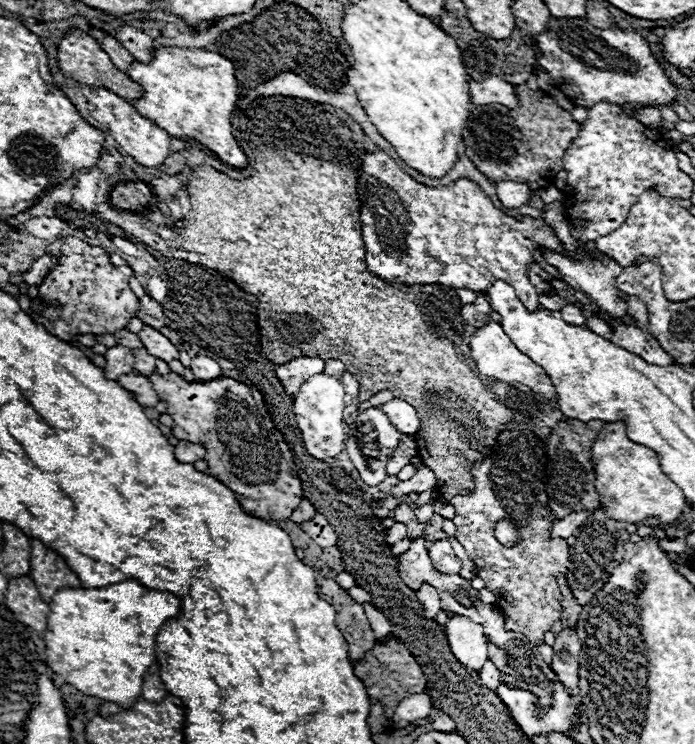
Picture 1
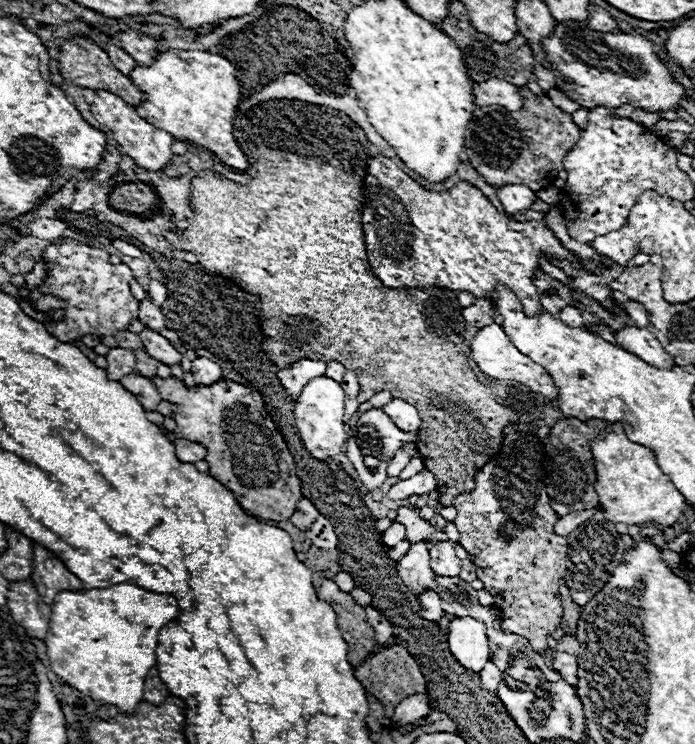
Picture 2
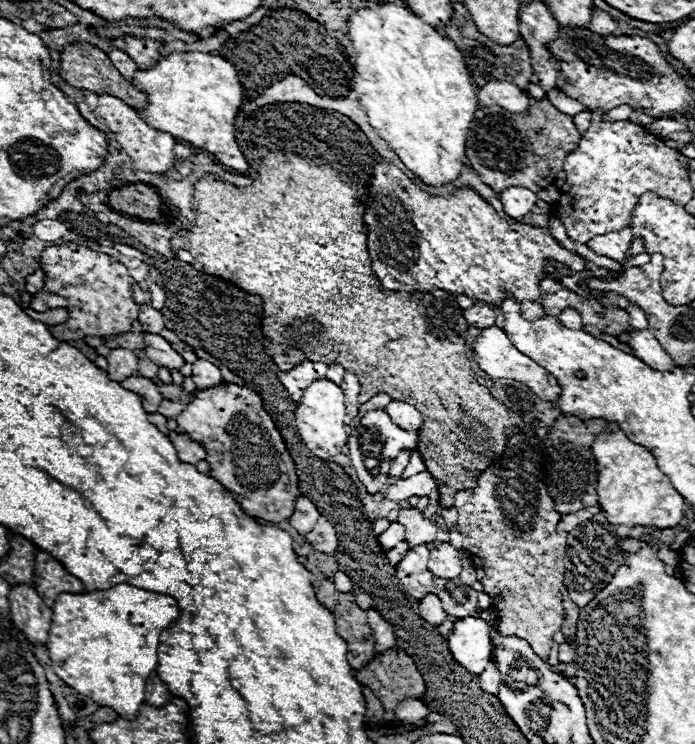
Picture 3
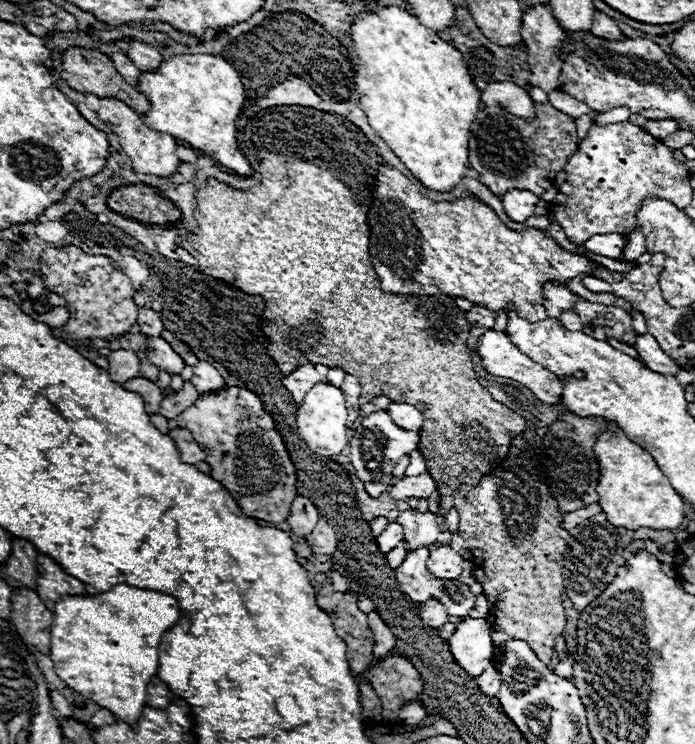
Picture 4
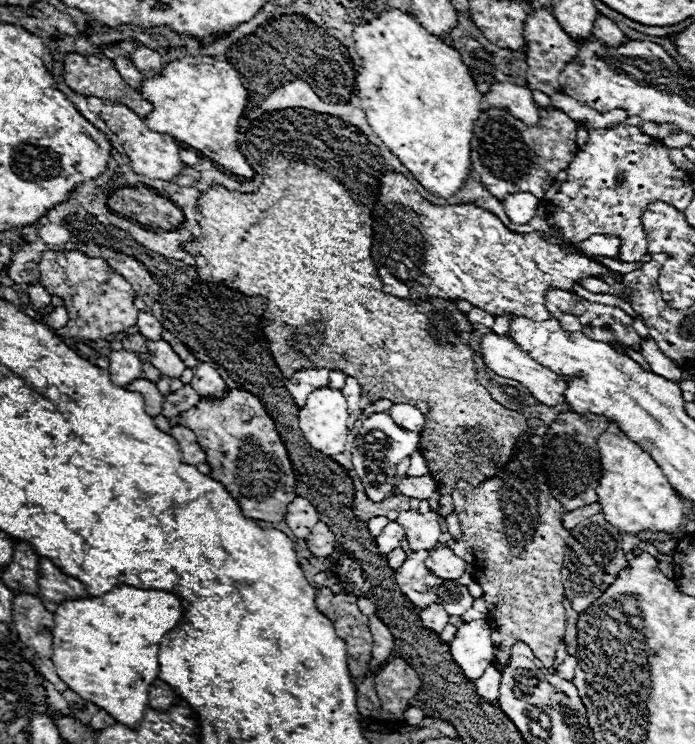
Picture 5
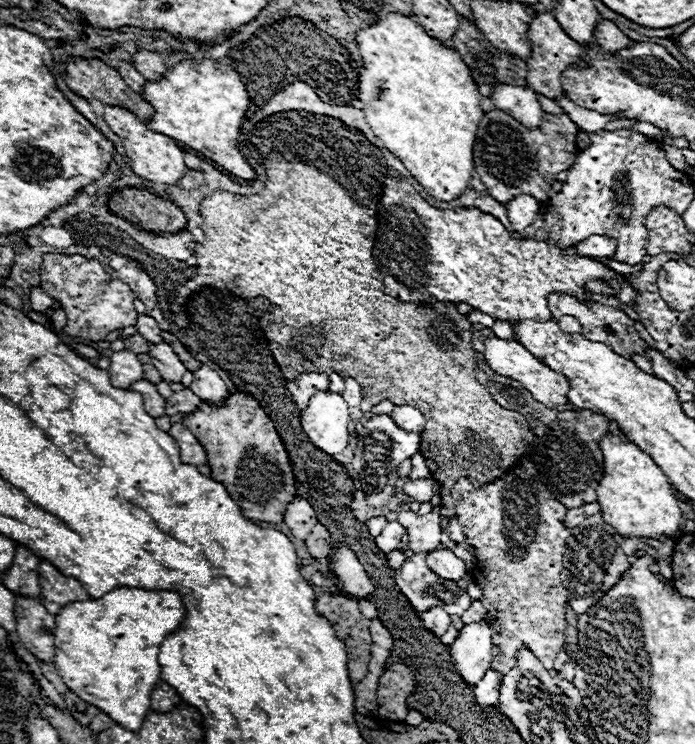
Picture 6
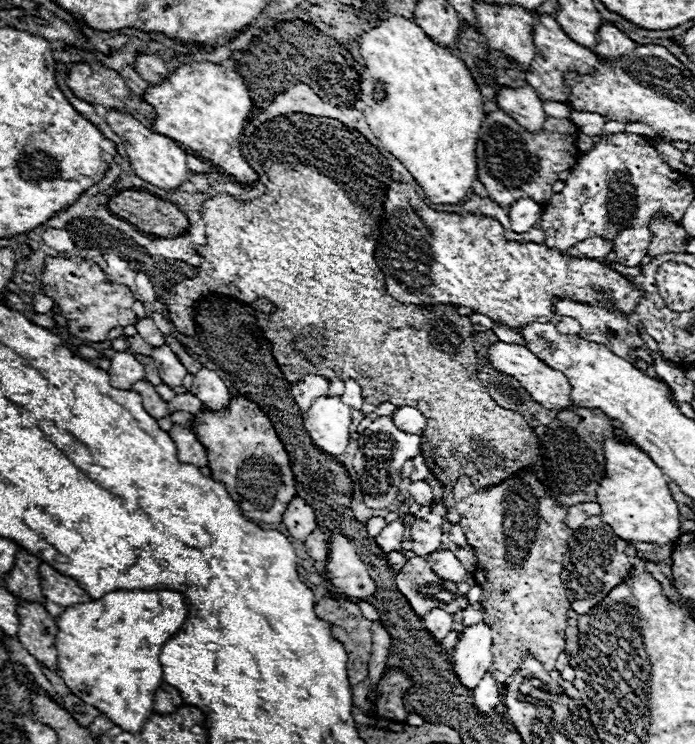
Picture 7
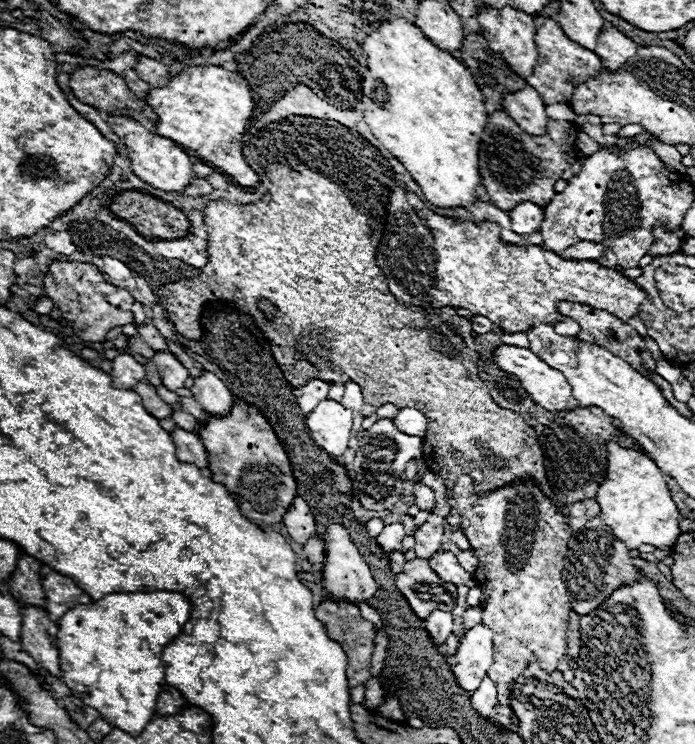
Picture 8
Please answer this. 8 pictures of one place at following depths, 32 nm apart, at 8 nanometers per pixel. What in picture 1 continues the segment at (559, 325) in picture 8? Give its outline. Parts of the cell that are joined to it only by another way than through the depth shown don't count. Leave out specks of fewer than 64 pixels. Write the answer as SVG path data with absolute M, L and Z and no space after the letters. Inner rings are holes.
M566 304L562 310L562 318L566 320L566 322L570 322L570 324L574 324L574 326L582 326L584 324L584 314L582 314L582 310L580 308L576 308L574 304Z

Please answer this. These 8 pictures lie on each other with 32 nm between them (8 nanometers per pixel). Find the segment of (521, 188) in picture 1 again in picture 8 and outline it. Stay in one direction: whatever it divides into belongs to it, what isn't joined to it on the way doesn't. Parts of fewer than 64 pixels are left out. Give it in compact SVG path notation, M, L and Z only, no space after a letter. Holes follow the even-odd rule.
M520 202L510 210L510 220L512 220L512 230L520 236L530 234L534 230L540 230L544 218L544 208L536 206L534 202Z

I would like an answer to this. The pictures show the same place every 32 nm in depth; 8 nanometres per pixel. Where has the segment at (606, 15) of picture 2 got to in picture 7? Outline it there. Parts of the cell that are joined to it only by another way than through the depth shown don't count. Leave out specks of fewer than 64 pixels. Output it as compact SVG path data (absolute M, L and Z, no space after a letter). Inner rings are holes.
M604 22L596 32L596 52L610 60L618 60L622 54L630 54L634 46L636 44L610 22Z

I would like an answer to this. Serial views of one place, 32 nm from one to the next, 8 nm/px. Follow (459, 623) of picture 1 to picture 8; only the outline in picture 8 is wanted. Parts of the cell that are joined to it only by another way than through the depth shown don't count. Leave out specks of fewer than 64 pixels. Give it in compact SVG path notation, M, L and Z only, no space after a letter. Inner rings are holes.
M478 624L470 630L464 632L460 644L458 644L458 650L454 654L454 666L452 666L452 672L456 674L456 682L460 682L460 686L468 692L476 690L478 684L482 682L482 678L486 676L488 668L492 664L492 630L484 624Z

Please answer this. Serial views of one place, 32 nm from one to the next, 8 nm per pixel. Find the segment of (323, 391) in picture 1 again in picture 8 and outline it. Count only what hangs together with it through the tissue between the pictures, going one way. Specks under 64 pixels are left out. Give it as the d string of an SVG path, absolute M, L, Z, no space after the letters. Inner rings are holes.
M320 400L316 408L304 418L316 446L326 450L330 456L342 456L348 448L352 410L336 400Z

